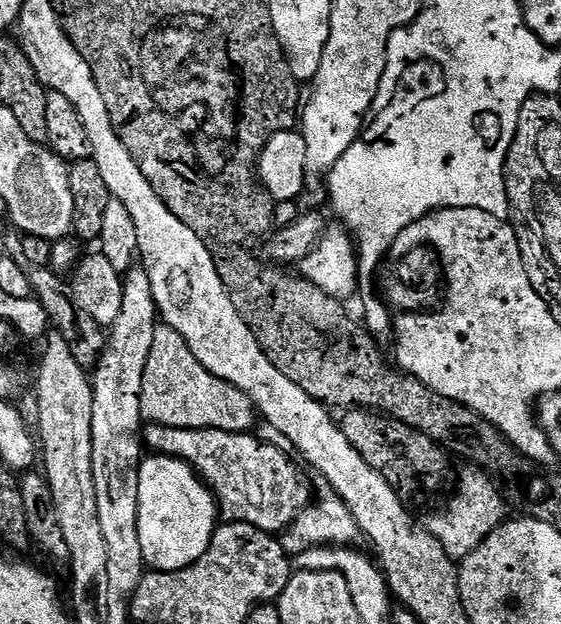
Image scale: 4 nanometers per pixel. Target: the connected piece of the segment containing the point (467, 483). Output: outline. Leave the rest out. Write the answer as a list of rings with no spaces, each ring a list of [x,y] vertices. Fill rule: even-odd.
[[[464,468],[468,469],[461,471],[460,482],[456,485],[456,494],[449,499],[448,506],[426,522],[428,532],[438,539],[446,555],[450,555],[453,559],[463,559],[471,555],[506,517],[504,501],[496,490],[497,482],[483,469]]]

